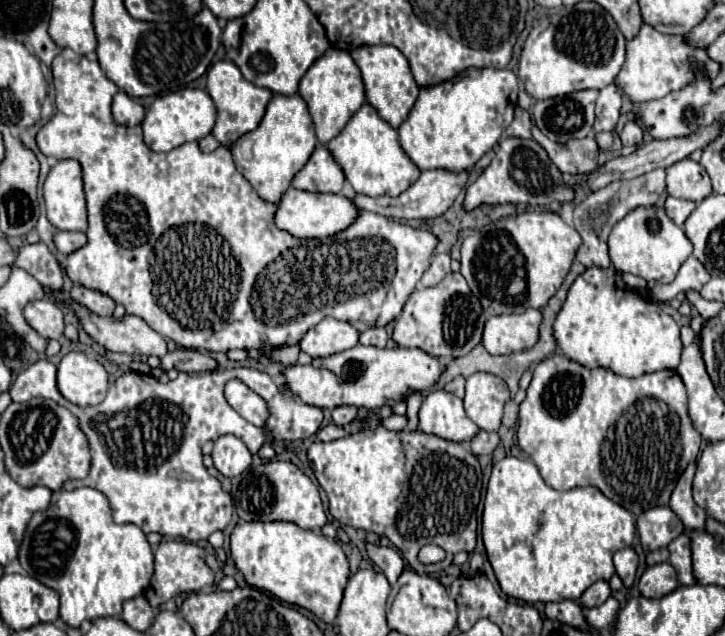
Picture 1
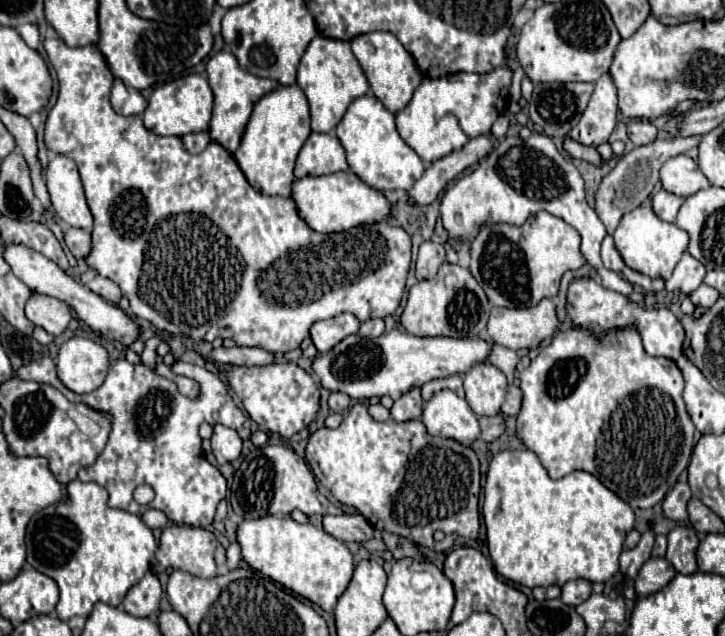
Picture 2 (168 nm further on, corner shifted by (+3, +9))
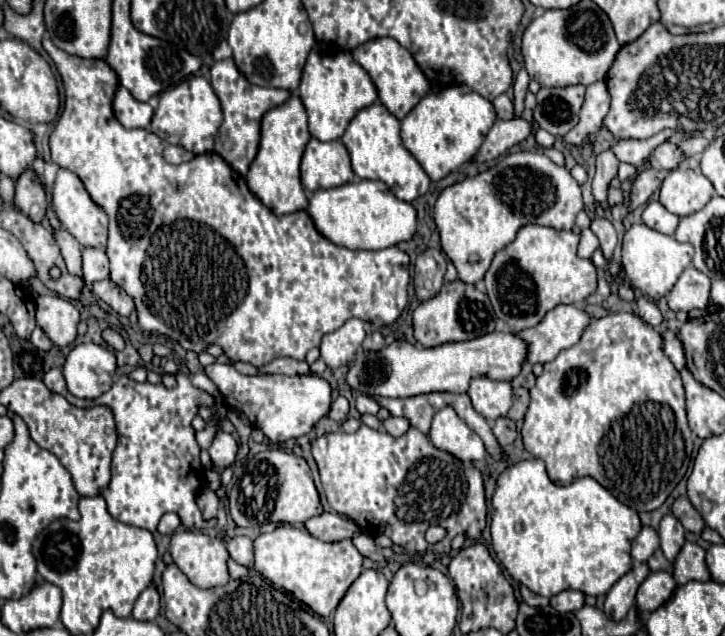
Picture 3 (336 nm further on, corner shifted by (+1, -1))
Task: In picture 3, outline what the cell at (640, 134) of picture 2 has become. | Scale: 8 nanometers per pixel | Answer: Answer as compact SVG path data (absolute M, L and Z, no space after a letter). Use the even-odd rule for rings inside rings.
M664 142L660 144L648 158L650 166L652 168L658 168L658 170L674 170L680 166L680 162L684 160L686 156L682 156L682 150L678 148L678 144L674 142Z

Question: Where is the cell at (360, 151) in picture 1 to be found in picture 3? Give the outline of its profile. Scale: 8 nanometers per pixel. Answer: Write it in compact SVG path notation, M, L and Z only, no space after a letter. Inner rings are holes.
M380 102L372 104L364 110L360 110L352 122L348 124L344 136L340 138L344 146L350 152L352 168L356 176L364 180L382 180L392 188L392 192L406 202L412 202L414 198L428 192L430 178L424 172L424 168L418 164L418 160L404 148L400 140L400 120L392 116Z

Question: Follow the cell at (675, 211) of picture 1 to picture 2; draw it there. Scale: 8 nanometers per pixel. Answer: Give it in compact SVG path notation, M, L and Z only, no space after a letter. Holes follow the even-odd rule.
M660 190L660 192L656 192L652 196L652 208L654 208L656 216L666 220L666 222L674 222L676 220L676 214L678 214L682 202L684 202L682 196L670 194L666 190Z

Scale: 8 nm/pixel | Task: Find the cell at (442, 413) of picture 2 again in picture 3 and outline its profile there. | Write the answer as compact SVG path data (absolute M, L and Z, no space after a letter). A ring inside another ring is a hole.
M444 408L434 416L428 436L436 448L450 452L462 462L482 460L486 456L486 448L480 436L470 430L452 408Z

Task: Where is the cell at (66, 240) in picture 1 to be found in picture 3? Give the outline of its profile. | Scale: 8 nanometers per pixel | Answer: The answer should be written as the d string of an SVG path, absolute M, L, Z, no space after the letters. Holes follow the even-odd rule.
M84 248L82 268L84 268L86 282L96 282L96 280L108 278L110 266L108 266L106 252L102 248Z

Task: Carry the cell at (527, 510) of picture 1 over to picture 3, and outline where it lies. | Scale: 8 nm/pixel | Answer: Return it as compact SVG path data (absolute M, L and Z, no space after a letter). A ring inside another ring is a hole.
M540 458L522 460L500 474L492 506L492 548L500 564L514 580L540 596L550 598L562 590L580 590L588 596L600 596L632 568L630 542L642 528L640 518L632 508L618 502L590 476L578 478L568 486L556 486L550 482L546 466Z

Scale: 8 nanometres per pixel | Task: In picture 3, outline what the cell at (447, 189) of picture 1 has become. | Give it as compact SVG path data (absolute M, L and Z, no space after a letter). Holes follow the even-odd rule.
M512 116L510 120L496 120L490 132L486 134L484 144L478 150L478 160L494 160L504 154L508 148L526 140L532 132L532 122L524 120L522 116Z

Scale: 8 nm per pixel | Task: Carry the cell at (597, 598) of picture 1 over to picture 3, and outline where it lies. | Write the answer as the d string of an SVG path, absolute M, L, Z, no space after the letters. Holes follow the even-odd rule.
M564 590L550 598L550 606L562 614L578 612L584 606L584 594L578 590Z

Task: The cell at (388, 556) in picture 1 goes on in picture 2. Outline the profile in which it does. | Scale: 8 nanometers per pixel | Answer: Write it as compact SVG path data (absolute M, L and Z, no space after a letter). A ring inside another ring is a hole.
M340 514L324 516L324 530L342 542L368 542L374 534L374 528L360 514Z

